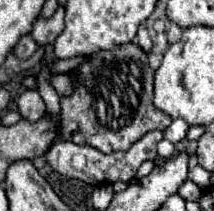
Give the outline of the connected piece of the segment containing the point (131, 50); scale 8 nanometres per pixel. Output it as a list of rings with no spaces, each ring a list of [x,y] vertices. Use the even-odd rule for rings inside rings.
[[[134,41],[108,51],[96,51],[86,55],[84,61],[76,69],[72,69],[72,85],[74,85],[72,95],[60,97],[60,103],[62,103],[60,139],[64,141],[72,141],[76,145],[90,145],[102,153],[126,151],[148,131],[154,131],[154,129],[164,131],[172,123],[168,115],[164,115],[152,105],[154,71],[148,65],[148,53],[144,53],[144,49]]]

